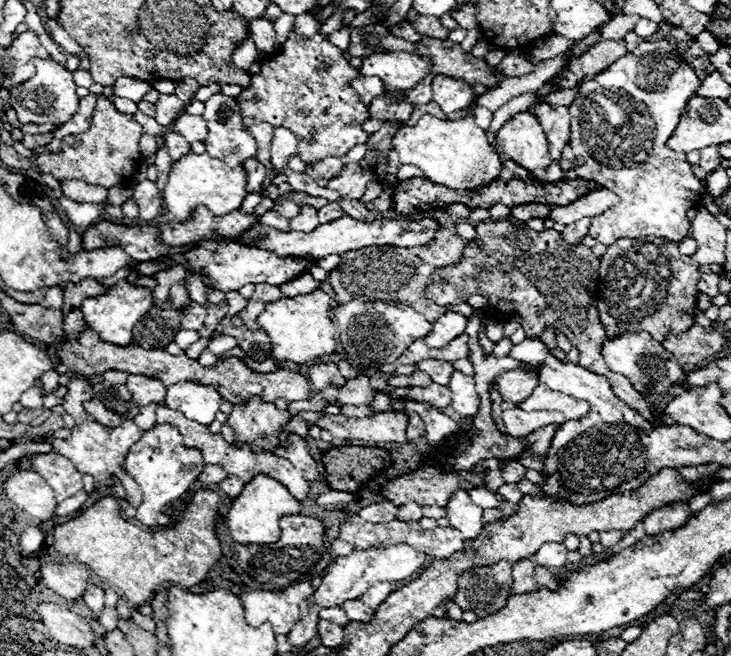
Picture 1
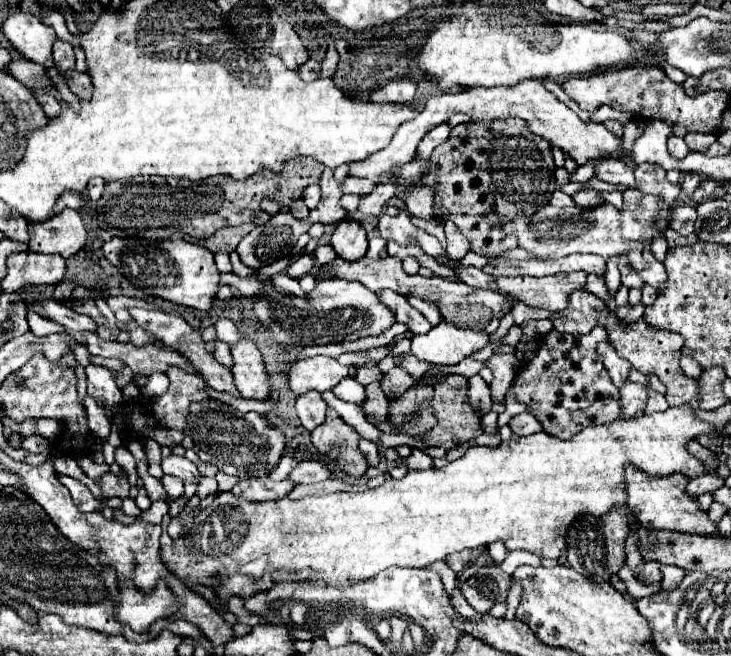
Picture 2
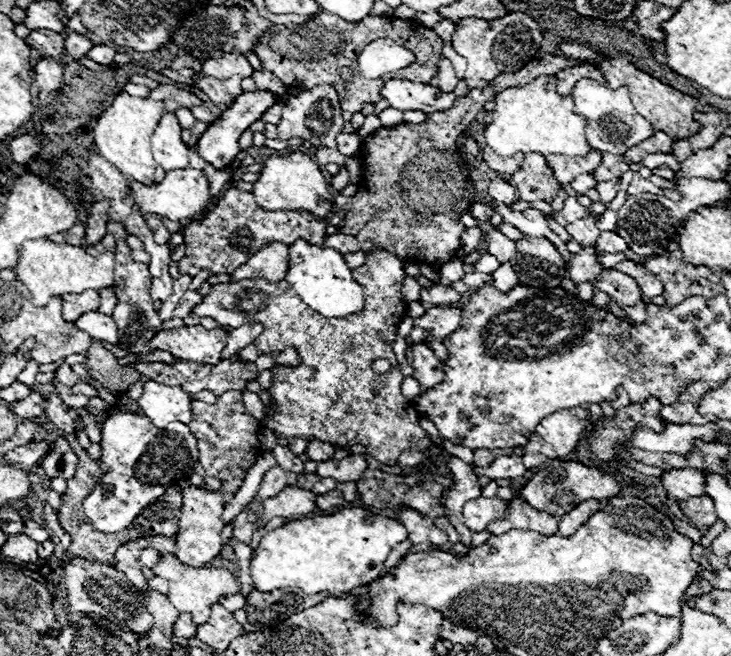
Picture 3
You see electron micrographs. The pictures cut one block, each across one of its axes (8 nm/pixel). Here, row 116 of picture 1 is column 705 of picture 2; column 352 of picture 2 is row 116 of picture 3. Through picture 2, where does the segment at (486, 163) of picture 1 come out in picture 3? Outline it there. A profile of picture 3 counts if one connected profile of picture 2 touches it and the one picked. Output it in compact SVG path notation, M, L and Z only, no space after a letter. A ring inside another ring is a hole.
M540 76L520 88L506 88L496 94L492 122L484 128L486 146L500 156L512 156L518 152L538 154L566 154L584 156L592 148L586 142L586 118L574 112L574 100L570 96L556 94L556 78Z

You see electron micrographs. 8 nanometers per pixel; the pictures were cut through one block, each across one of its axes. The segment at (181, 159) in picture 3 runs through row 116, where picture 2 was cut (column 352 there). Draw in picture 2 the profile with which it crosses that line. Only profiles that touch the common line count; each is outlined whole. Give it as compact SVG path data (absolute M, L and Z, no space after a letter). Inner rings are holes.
M524 80L516 86L510 88L472 88L466 92L456 92L456 94L436 94L432 96L422 110L418 112L418 116L410 122L404 122L392 142L368 156L366 160L360 162L352 162L348 174L356 176L356 178L368 178L376 184L380 184L380 176L388 176L388 172L392 172L392 168L396 168L396 164L406 164L408 160L414 158L416 154L416 144L438 124L446 122L452 114L456 112L464 112L470 114L474 120L486 120L486 122L494 122L494 120L504 120L504 118L520 118L526 122L528 130L534 132L536 136L548 140L552 146L564 150L566 156L570 156L578 166L586 164L586 162L600 160L600 158L621 157L623 154L623 141L616 138L612 132L608 132L602 124L592 124L592 122L582 122L566 104L562 104L552 92L548 92L542 82L538 80Z

